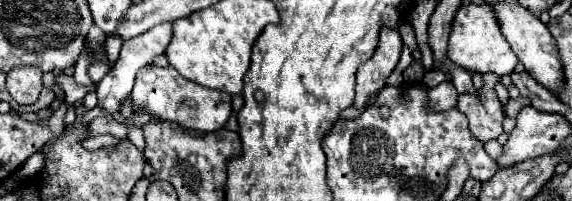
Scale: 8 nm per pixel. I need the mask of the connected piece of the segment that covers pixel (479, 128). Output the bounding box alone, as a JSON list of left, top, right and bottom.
[457,72,505,142]

